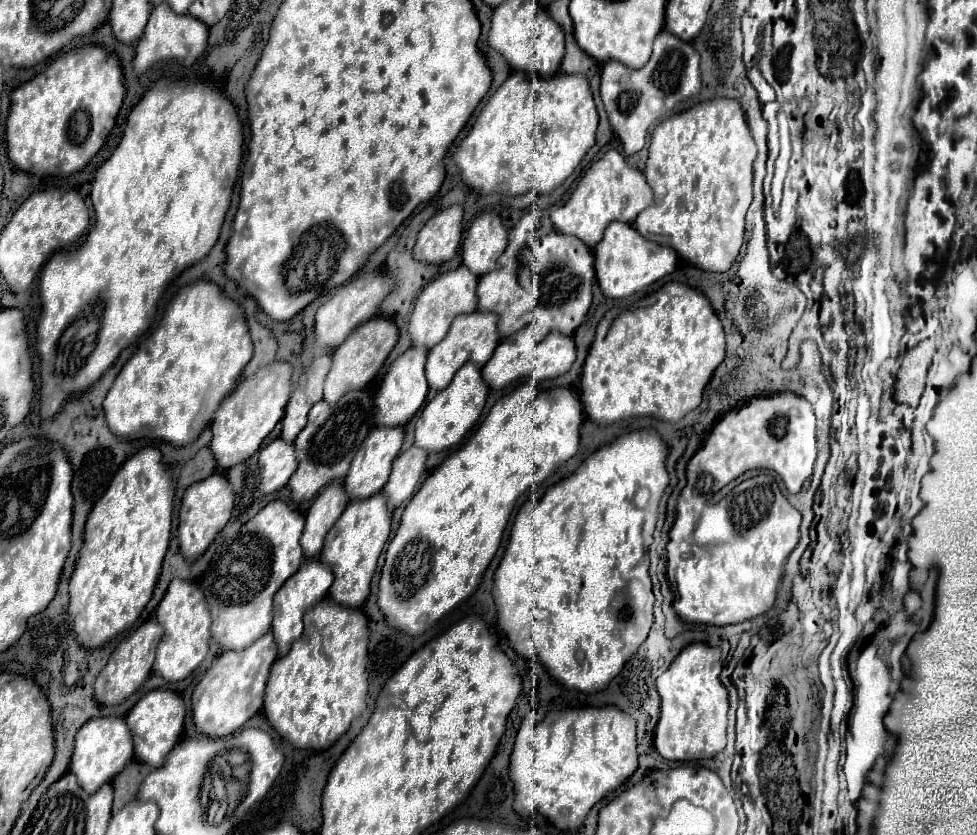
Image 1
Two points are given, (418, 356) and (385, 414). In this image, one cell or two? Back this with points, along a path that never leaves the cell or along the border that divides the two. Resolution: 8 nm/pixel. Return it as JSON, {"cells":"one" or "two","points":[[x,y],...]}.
{"cells":"one","points":[[401,409]]}

